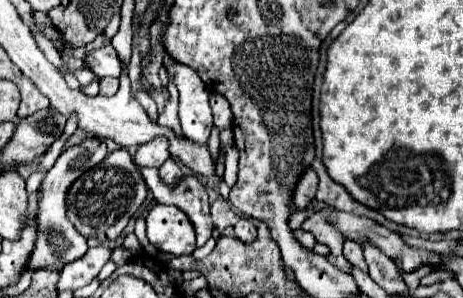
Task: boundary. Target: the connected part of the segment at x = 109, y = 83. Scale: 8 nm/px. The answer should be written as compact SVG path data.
M105 77L100 79L99 94L105 94L105 96L113 96L117 94L119 90L119 80L113 77Z

